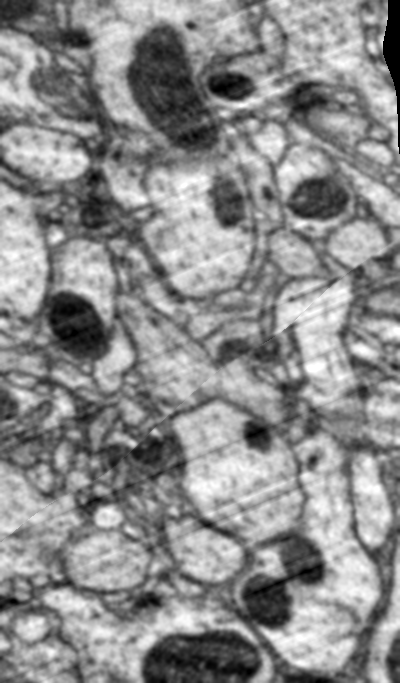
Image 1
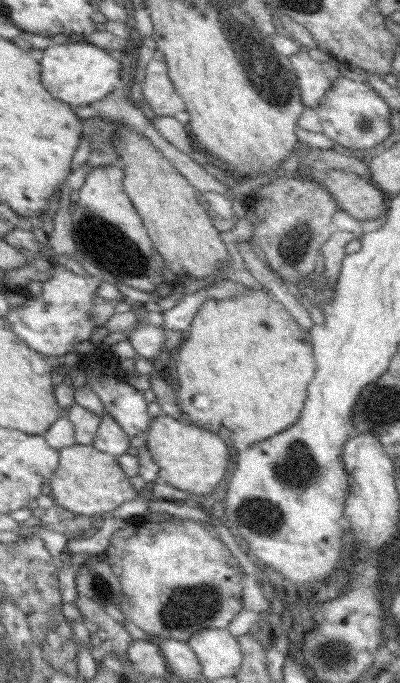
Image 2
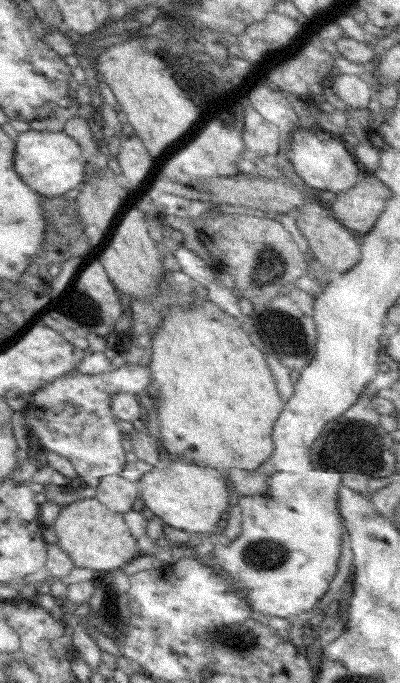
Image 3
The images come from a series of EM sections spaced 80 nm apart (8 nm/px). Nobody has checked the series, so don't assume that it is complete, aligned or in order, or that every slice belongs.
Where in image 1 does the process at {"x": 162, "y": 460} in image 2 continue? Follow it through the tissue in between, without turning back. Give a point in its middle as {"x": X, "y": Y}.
{"x": 204, "y": 557}

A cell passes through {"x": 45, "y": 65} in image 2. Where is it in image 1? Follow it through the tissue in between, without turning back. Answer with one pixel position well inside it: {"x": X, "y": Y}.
{"x": 36, "y": 153}

